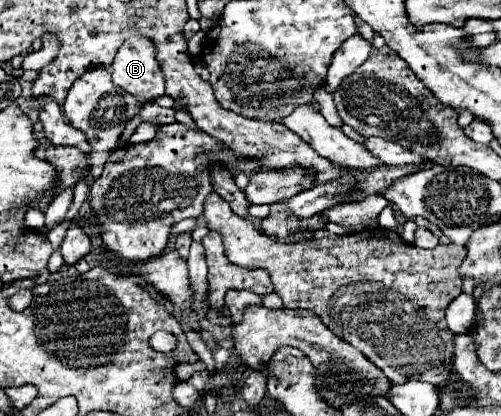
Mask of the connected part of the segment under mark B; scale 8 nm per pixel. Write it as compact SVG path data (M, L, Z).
M132 34L118 50L112 68L112 82L132 94L140 104L164 96L164 74L154 58L154 44Z

